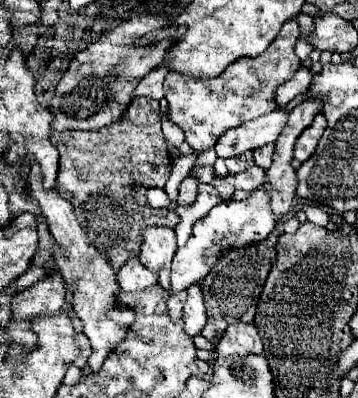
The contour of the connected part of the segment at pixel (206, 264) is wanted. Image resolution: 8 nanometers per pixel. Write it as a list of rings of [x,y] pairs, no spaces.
[[[265,190],[253,192],[253,196],[245,202],[221,202],[211,208],[211,212],[193,224],[193,232],[183,248],[177,248],[173,266],[171,266],[171,290],[169,294],[177,294],[187,290],[191,284],[199,284],[217,264],[219,256],[229,248],[241,248],[249,244],[257,244],[265,240],[275,228],[275,218],[269,208],[269,194]]]

